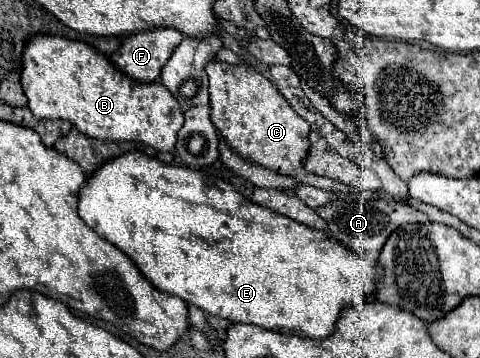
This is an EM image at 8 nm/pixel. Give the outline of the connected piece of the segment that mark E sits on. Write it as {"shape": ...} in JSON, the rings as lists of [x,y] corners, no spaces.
{"shape":[[[129,152],[123,156],[117,156],[109,162],[105,162],[105,166],[101,166],[93,176],[89,176],[87,184],[81,190],[81,198],[79,198],[79,216],[83,218],[83,222],[97,232],[101,238],[105,238],[107,242],[111,242],[113,246],[117,246],[121,252],[125,252],[135,266],[139,268],[139,272],[153,284],[157,286],[157,290],[173,294],[183,298],[187,304],[195,304],[199,306],[203,312],[211,314],[211,316],[219,316],[225,318],[229,322],[245,322],[245,324],[257,324],[261,328],[269,328],[273,332],[281,332],[281,334],[297,334],[297,336],[305,336],[305,338],[327,338],[335,332],[335,322],[341,314],[343,308],[355,306],[355,304],[365,304],[367,298],[371,294],[375,294],[377,282],[381,280],[381,264],[377,262],[377,258],[369,258],[367,252],[355,252],[351,248],[347,248],[345,244],[341,244],[339,240],[333,240],[331,236],[327,236],[323,230],[315,230],[309,226],[303,226],[283,214],[277,214],[269,208],[257,206],[255,202],[247,200],[245,196],[241,196],[231,184],[213,178],[205,172],[197,172],[197,170],[189,170],[185,166],[177,166],[177,164],[163,164],[155,158],[149,158],[141,152]]]}

